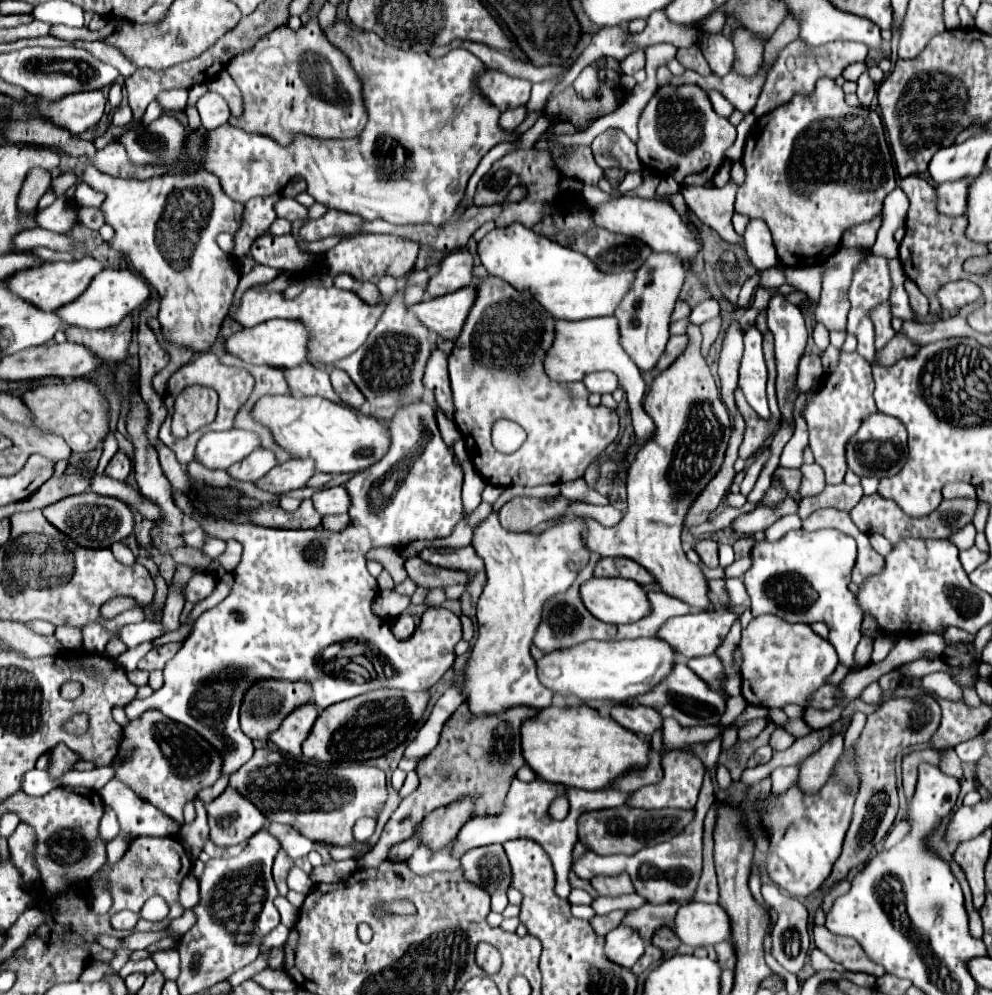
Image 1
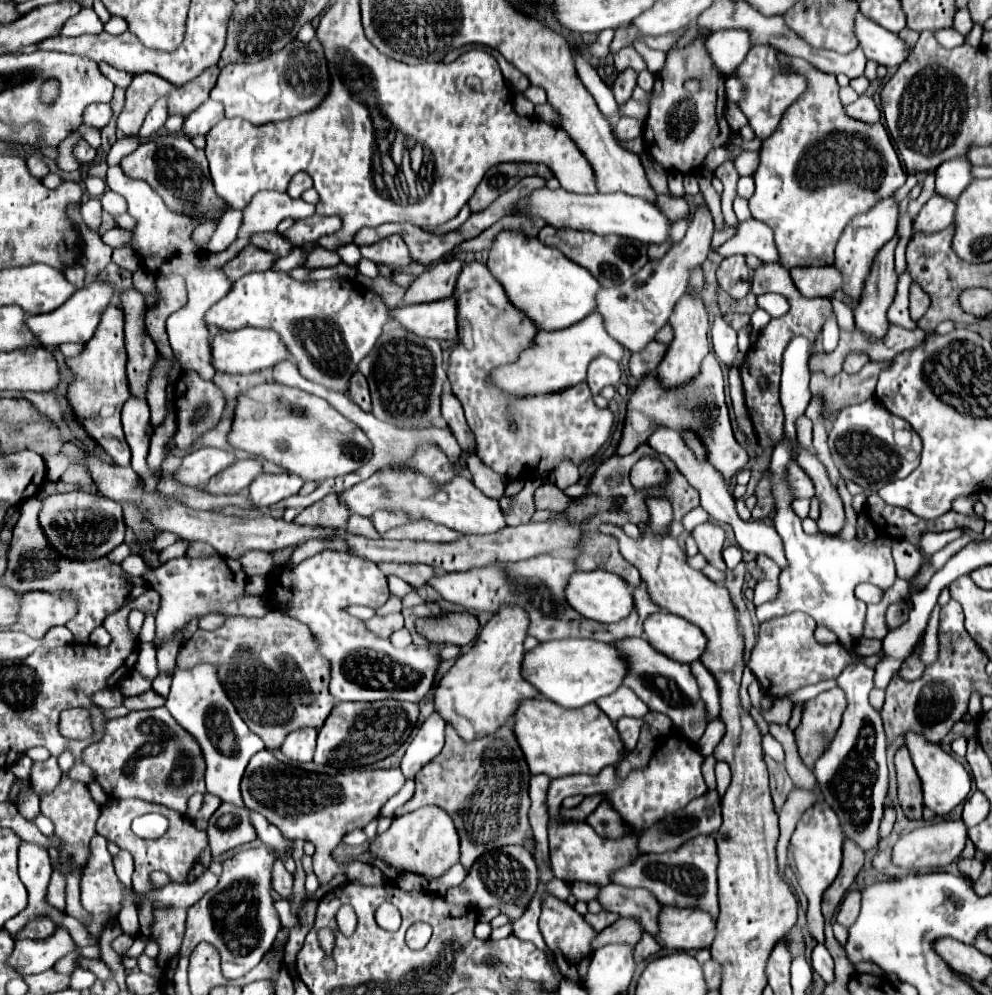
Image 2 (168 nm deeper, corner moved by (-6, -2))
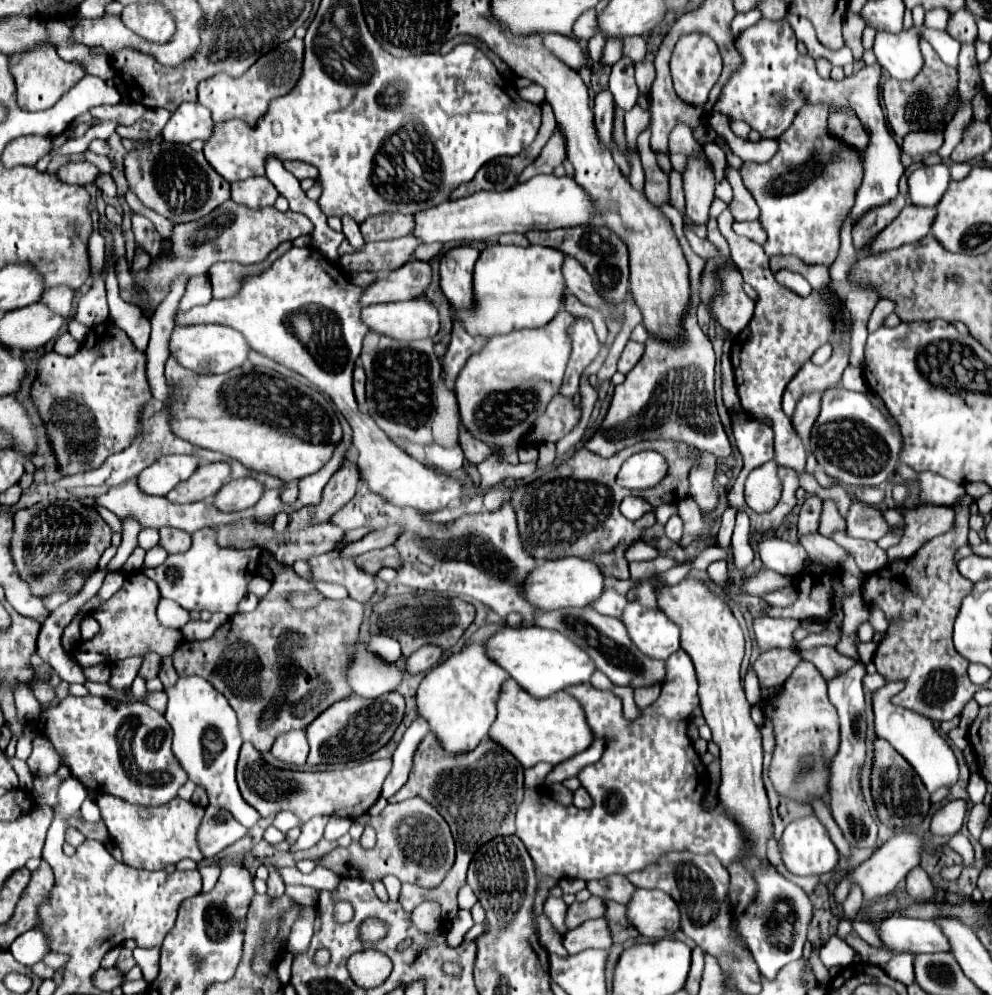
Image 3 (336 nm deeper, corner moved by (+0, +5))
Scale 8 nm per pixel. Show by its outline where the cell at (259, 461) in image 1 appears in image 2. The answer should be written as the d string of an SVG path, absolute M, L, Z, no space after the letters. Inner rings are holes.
M242 459L242 461L236 461L234 465L230 465L226 471L220 471L218 475L214 475L208 481L206 491L210 491L210 493L240 493L240 491L248 489L250 483L260 473L264 473L264 469L258 459Z

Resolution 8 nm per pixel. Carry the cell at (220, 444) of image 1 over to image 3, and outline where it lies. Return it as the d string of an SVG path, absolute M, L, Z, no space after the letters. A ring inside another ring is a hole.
M164 456L138 474L138 488L144 494L166 496L178 482L188 480L198 464L200 460L196 456Z

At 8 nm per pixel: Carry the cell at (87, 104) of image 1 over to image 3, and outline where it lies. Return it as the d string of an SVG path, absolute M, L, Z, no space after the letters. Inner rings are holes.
M116 104L116 106L100 106L100 108L92 108L90 114L96 116L98 120L114 120L120 126L132 126L144 112L142 104Z

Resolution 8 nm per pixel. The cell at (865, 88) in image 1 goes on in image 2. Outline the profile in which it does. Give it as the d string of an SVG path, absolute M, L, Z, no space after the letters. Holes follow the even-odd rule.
M860 95L852 105L846 105L846 113L854 119L862 119L862 121L868 121L868 123L874 123L880 119L880 111L874 103L874 99L870 95Z

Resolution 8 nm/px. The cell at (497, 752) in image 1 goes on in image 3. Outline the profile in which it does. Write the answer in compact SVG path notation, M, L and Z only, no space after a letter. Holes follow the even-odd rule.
M426 734L414 752L414 764L408 782L388 802L402 802L406 798L420 796L434 808L438 808L456 840L456 864L436 890L424 890L420 886L402 884L399 895L402 908L406 912L412 912L418 904L430 900L440 904L444 920L452 920L458 912L456 894L466 884L466 870L474 852L496 836L508 836L516 832L514 814L522 794L524 794L524 768L502 746L486 738L478 744L476 750L454 756L444 752L440 744L436 744L436 738L432 734Z

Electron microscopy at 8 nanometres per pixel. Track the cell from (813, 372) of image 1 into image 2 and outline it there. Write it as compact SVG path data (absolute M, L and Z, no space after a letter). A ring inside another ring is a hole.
M870 361L854 375L842 371L838 375L834 375L832 379L828 379L824 373L812 373L810 391L824 395L824 399L826 399L824 415L826 415L826 411L830 407L842 409L846 405L870 399L874 395L878 375L886 367L890 367L890 361L882 361L882 363Z

